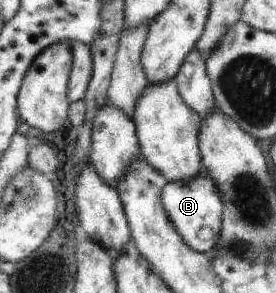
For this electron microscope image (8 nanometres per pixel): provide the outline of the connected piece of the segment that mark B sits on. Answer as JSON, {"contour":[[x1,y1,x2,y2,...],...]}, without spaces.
{"contour":[[201,171,192,180,168,182,162,188,160,200,168,214,168,220,174,224,174,228,182,236,186,246,190,246,192,250,200,253,208,253,215,248,220,240,224,204,220,200,220,192,218,192,214,180,205,171]]}

